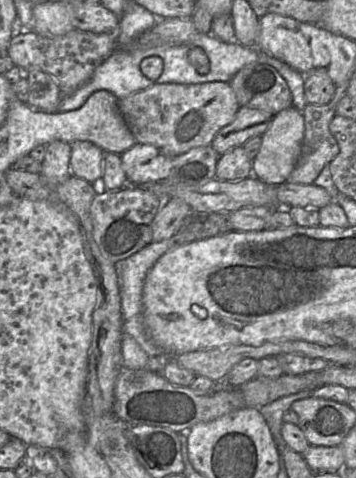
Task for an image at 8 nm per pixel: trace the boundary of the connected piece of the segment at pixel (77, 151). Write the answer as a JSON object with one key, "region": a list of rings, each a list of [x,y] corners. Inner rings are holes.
{"region":[[[89,141],[71,143],[70,172],[92,184],[99,184],[102,177],[104,151]]]}

